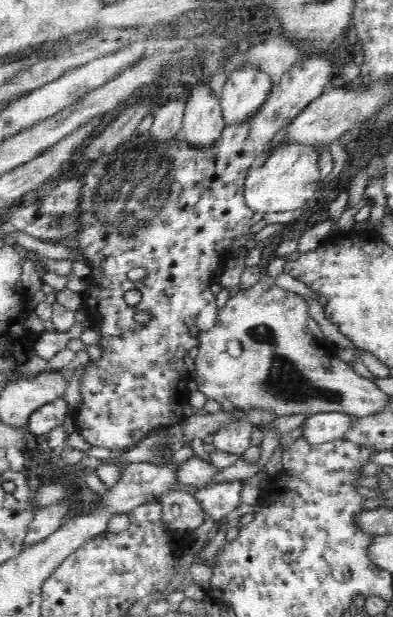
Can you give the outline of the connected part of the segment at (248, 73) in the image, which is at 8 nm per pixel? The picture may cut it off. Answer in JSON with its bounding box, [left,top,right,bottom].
[218,64,275,125]

